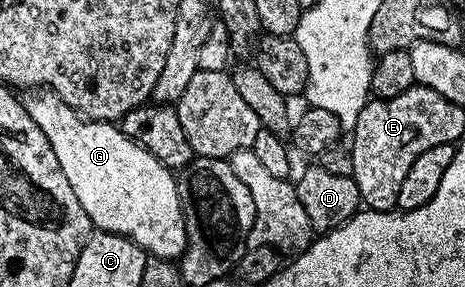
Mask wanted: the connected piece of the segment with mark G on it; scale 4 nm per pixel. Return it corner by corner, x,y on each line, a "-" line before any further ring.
45,88
27,94
30,95
25,95
24,105
28,116
32,116
40,132
48,136
48,144
52,144
52,152
56,152
56,160
60,160
60,168
64,168
64,176
68,176
68,184
72,184
76,200
80,200
80,208
88,212
91,227
130,238
147,255
155,258
181,259
186,250
186,211
179,179
171,170
160,164
160,160
156,160
156,156
152,156
152,152
145,150
139,142
133,142
115,123
83,118
71,106
64,104
60,96

